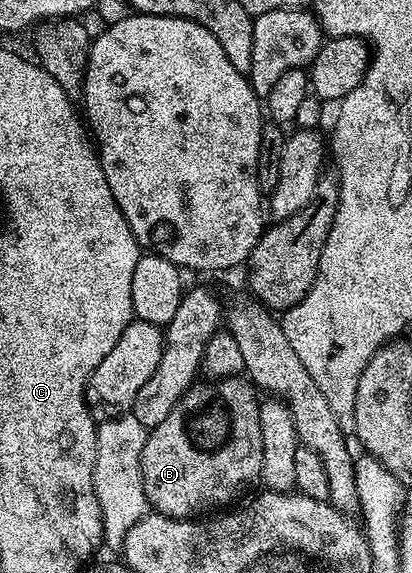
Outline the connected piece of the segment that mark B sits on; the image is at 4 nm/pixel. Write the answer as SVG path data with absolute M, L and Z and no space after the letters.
M243 377L235 378L217 378L215 380L200 380L188 387L184 395L178 400L178 404L174 404L174 408L166 420L162 420L162 424L151 427L148 430L148 439L142 448L142 456L140 457L140 467L142 468L143 491L146 492L149 507L155 512L162 515L168 515L171 518L193 518L218 510L236 501L253 483L259 481L262 466L262 434L260 432L260 410L257 391L254 389L251 381L245 380Z

